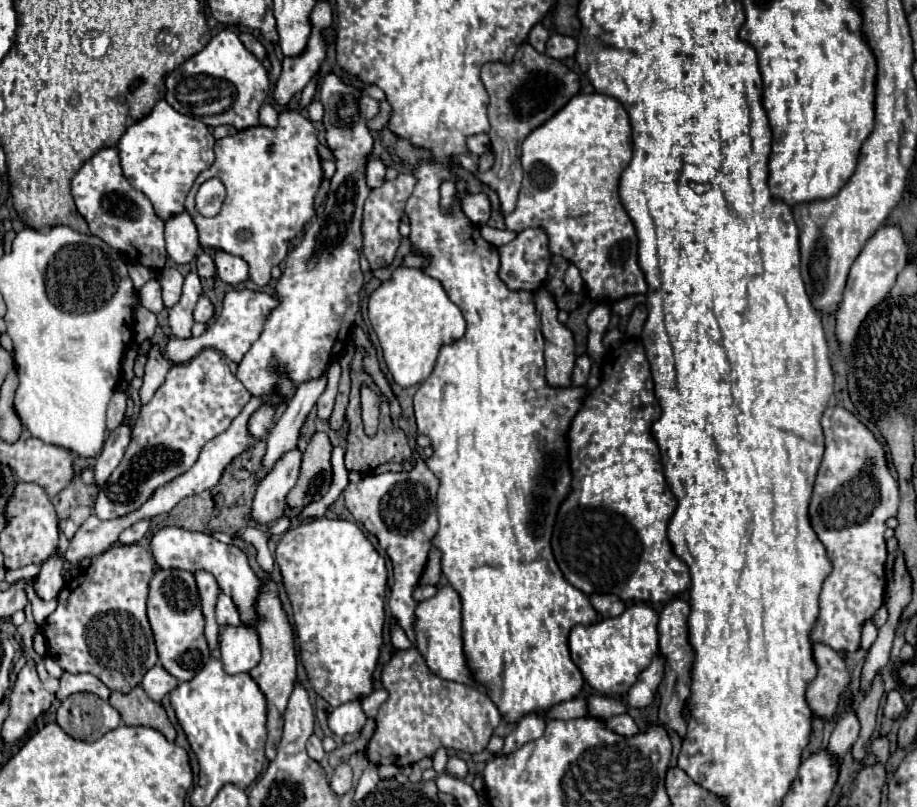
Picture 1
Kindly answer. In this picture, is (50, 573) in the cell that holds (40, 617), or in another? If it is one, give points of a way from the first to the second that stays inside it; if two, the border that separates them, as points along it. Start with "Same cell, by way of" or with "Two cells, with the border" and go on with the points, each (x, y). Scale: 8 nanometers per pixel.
Two cells, with the border (33, 580), (35, 592), (37, 593), (37, 596), (41, 598), (41, 600), (48, 602), (52, 599), (57, 598)

